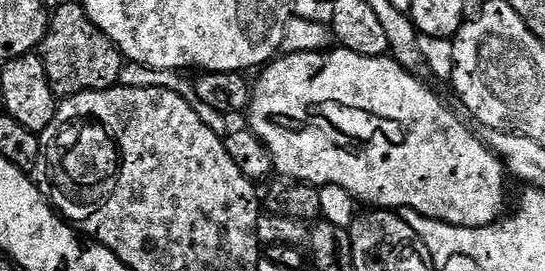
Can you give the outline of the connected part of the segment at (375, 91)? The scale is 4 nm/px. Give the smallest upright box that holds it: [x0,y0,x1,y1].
[247,49,507,227]

